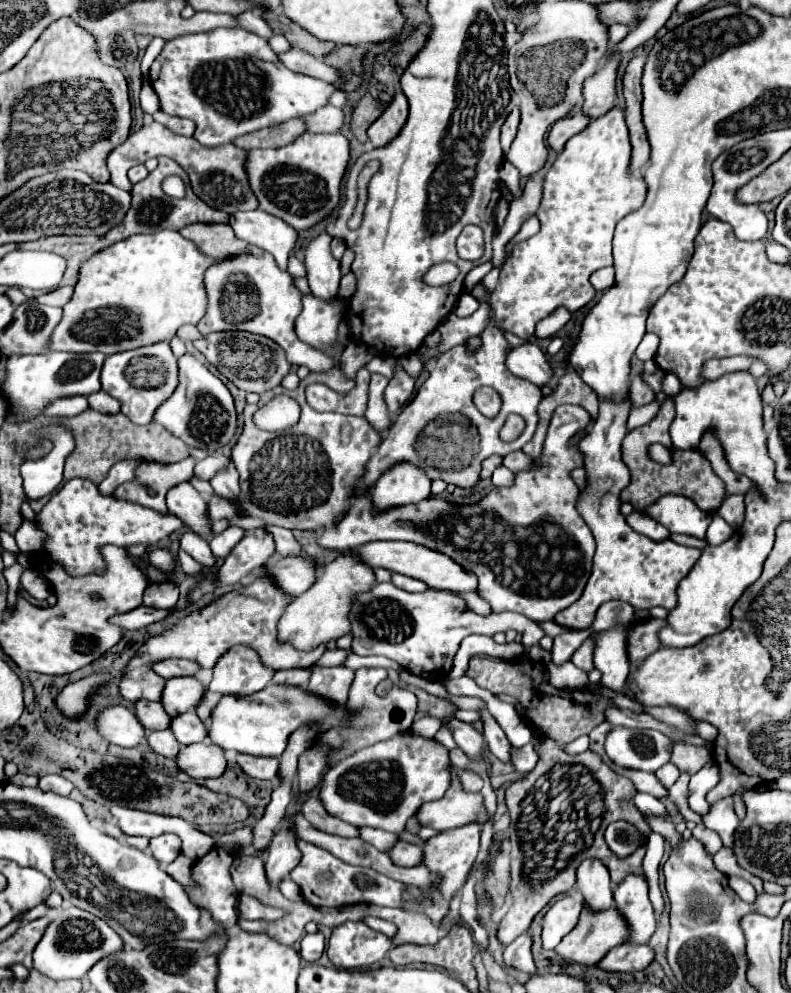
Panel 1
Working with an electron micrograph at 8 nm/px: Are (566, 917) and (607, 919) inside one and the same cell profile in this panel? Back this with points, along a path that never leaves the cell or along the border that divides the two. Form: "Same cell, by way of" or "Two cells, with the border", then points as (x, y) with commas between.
Two cells, with the border (555, 951), (556, 948), (561, 944), (561, 941), (564, 940), (566, 936), (569, 936), (577, 928), (583, 903)

